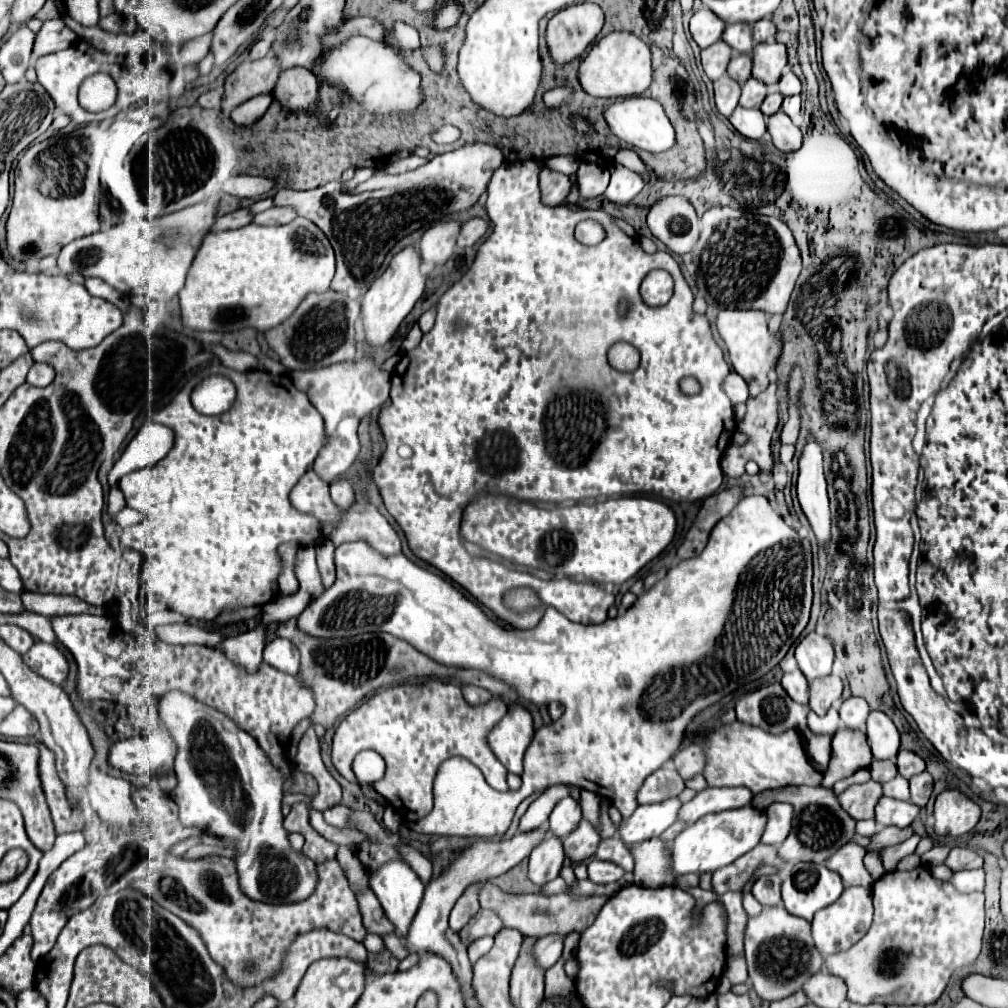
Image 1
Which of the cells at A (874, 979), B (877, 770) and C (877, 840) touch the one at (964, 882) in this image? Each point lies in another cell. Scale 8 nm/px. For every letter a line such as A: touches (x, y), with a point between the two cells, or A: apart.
A: touches (960, 891)
B: apart
C: apart

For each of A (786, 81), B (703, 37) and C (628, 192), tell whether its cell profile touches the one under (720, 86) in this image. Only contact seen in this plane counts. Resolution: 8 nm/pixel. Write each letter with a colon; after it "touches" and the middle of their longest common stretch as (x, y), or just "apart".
A: apart
B: apart
C: apart

